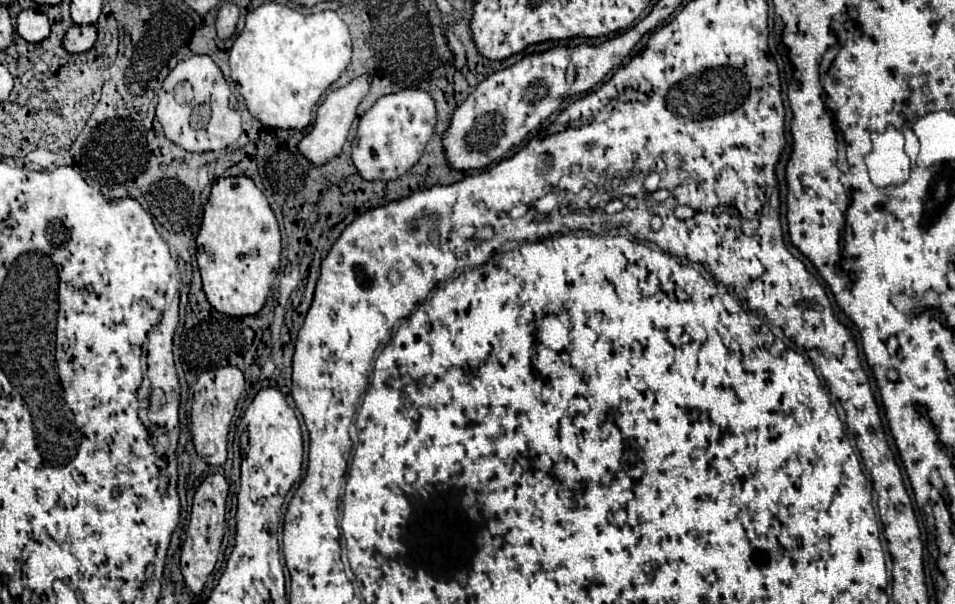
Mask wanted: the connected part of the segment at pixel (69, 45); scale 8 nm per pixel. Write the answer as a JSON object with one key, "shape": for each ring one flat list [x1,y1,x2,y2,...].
{"shape":[[93,24,89,26,71,26,63,38,63,46,69,52,87,52,89,48,93,48,97,40,97,28]]}

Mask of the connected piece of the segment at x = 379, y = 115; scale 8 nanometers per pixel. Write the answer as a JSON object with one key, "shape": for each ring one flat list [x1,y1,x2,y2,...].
{"shape":[[407,90,379,98,365,112,353,144,353,164,363,180,397,180,417,164,423,148,433,136,435,104,423,90]]}

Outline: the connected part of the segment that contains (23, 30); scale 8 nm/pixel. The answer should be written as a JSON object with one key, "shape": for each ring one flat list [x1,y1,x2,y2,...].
{"shape":[[23,10,17,16,17,34,27,42,41,42,49,36,49,20,43,12]]}

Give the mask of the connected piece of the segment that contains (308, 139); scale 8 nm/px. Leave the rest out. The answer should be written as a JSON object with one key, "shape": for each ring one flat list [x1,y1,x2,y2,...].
{"shape":[[361,76,361,78,353,80,353,82,349,82,347,86,337,88,337,90,333,90,333,92,329,92,329,94,325,96,323,104,321,104,319,110,317,110,317,118,315,118,313,130,297,144,299,152,301,152,307,160,311,160,315,166,327,164,331,158,335,158,335,156,341,152,341,148,343,148,343,144,345,144,345,140,347,140,347,134,349,134,349,128,351,128,351,124,353,124,357,104,359,104,361,98,367,94,369,82,371,82,369,76]]}

